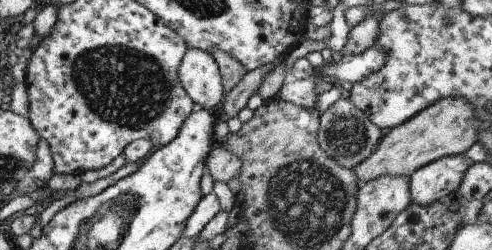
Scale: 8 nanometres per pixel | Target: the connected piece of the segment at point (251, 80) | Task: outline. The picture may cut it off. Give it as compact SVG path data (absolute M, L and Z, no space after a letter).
M267 64L267 66L246 71L245 76L235 86L232 86L229 92L224 93L222 110L228 116L228 120L231 120L230 118L237 118L237 112L244 106L249 105L249 97L258 92L261 78L265 74L269 74L269 70L273 66L274 64Z

